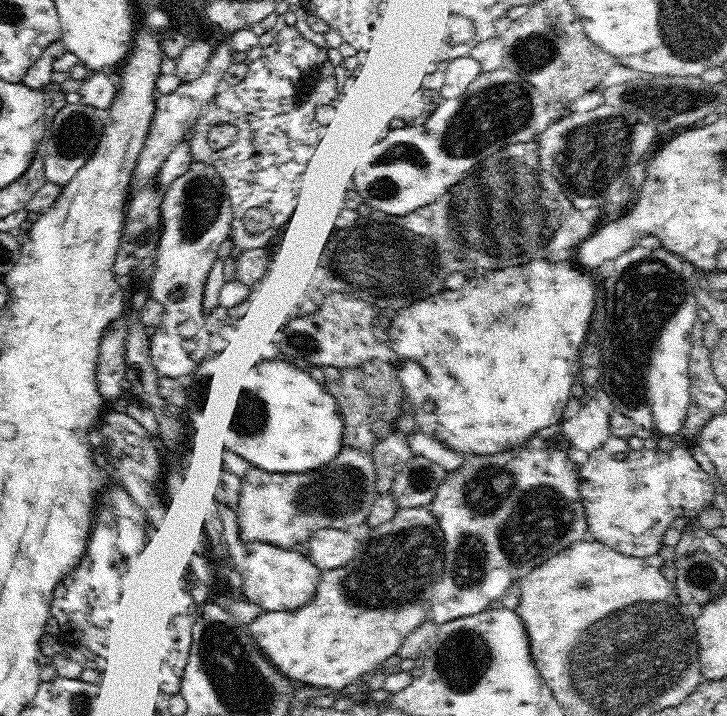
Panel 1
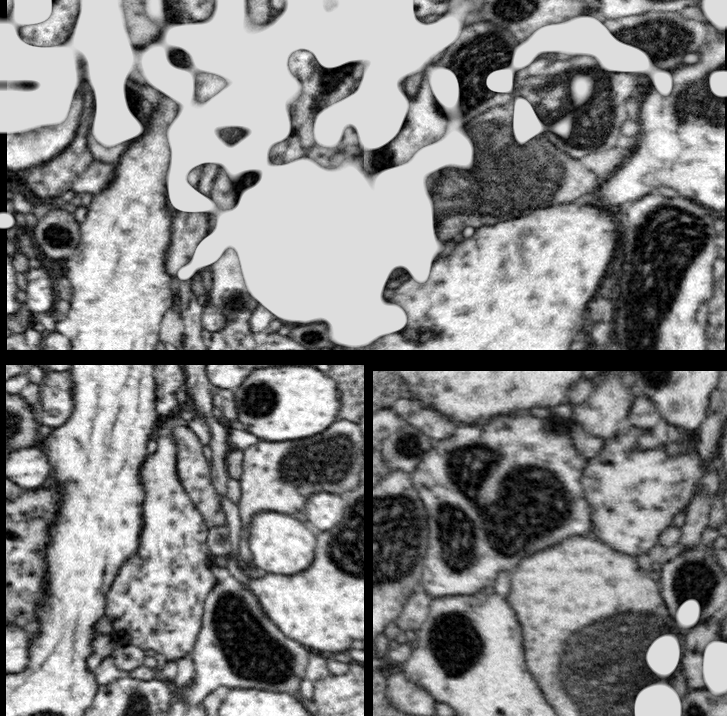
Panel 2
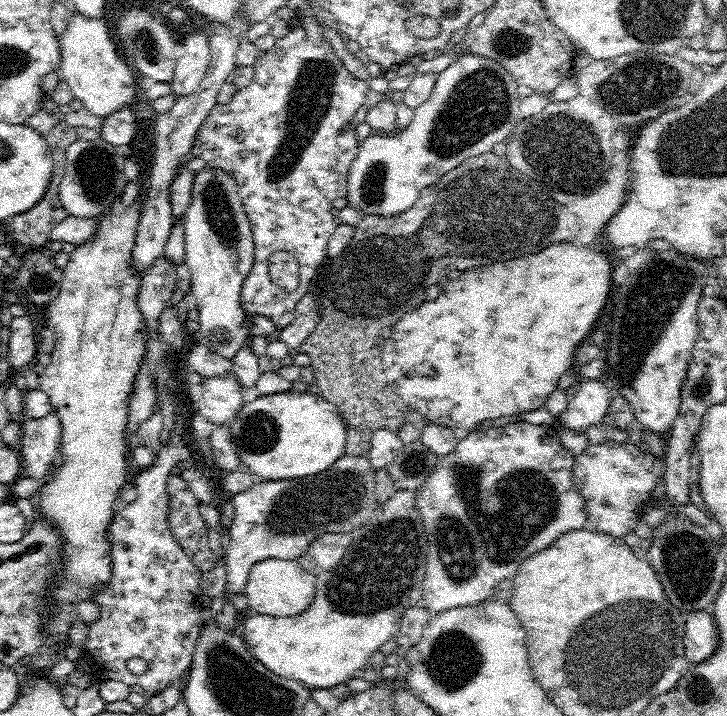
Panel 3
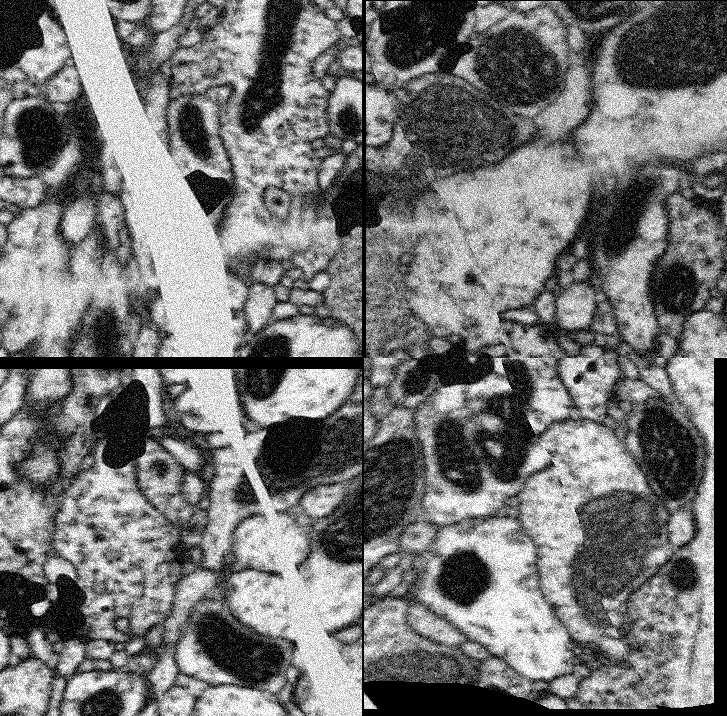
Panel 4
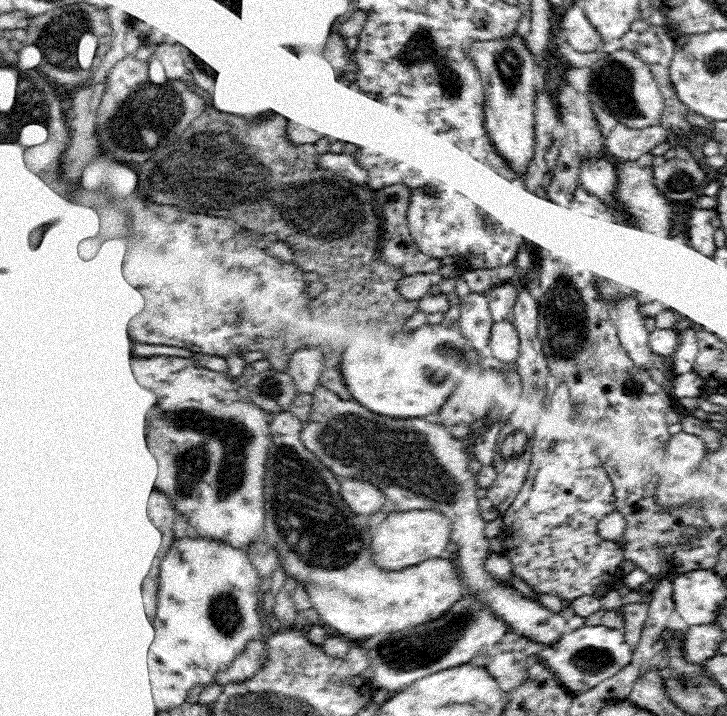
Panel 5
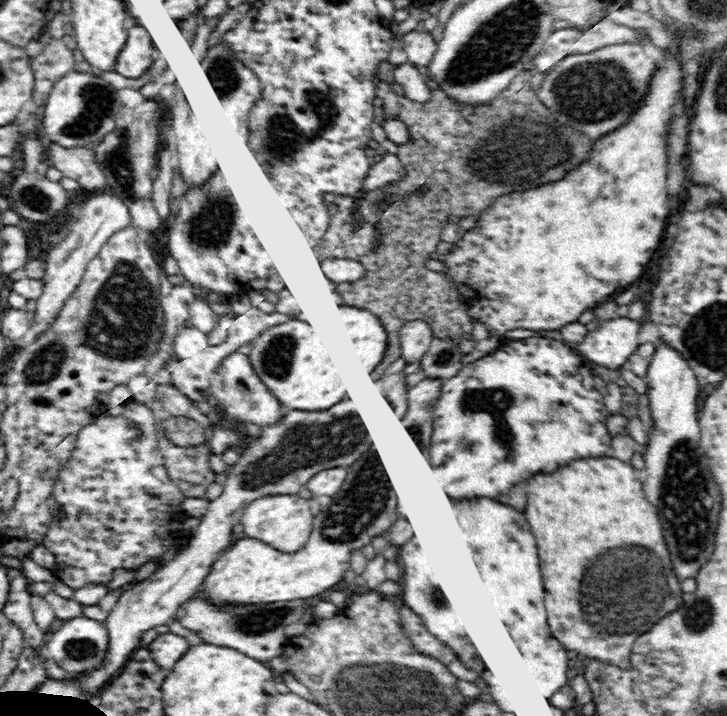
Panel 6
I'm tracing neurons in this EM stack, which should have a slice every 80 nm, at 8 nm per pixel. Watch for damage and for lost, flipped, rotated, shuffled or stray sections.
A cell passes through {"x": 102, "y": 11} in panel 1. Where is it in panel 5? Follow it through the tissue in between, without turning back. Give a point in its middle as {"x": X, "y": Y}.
{"x": 608, "y": 0}

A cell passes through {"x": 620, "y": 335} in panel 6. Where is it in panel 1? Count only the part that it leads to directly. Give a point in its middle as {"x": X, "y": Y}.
{"x": 591, "y": 427}

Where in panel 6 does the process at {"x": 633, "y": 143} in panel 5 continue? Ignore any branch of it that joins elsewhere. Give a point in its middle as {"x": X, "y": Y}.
{"x": 80, "y": 165}

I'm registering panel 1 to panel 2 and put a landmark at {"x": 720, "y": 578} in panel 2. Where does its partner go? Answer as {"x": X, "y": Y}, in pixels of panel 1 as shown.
{"x": 723, "y": 569}

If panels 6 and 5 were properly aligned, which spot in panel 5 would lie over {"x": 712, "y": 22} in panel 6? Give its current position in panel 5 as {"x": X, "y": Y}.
{"x": 62, "y": 59}

